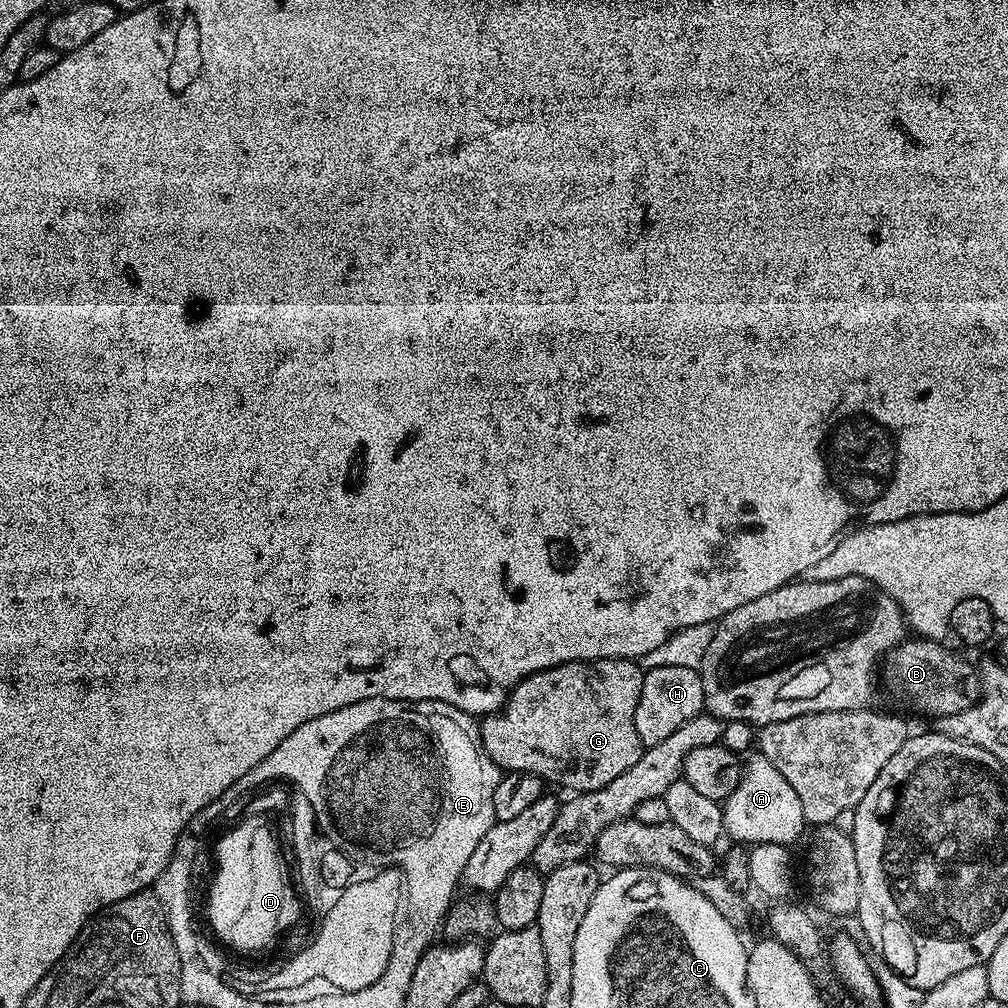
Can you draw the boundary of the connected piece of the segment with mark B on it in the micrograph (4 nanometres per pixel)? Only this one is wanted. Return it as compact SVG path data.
M905 638L888 653L882 664L882 680L908 708L924 712L933 718L962 714L970 706L980 703L980 674L977 665L971 664L939 640Z

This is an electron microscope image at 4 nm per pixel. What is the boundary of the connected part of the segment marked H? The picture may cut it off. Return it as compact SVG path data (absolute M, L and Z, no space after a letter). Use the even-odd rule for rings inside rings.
M686 666L649 667L644 673L638 710L634 710L634 730L638 730L638 738L645 748L653 748L658 746L658 742L666 742L674 730L682 730L686 722L704 711L702 678L697 669Z

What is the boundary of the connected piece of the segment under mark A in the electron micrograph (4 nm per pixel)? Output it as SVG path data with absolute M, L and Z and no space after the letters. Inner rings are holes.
M759 754L753 756L753 760L750 761L749 764L747 761L747 763L743 765L738 786L729 794L727 800L723 801L722 807L724 809L724 831L729 837L732 835L733 838L736 839L733 841L739 842L744 846L753 846L760 843L776 843L785 846L791 845L791 840L798 839L800 836L800 831L802 831L803 828L806 828L806 821L804 815L802 814L802 802L798 802L798 794L794 794L794 789L790 786L790 782L786 782L786 778L782 778L782 774L778 774L778 770L774 770L774 766L765 756L761 756Z

